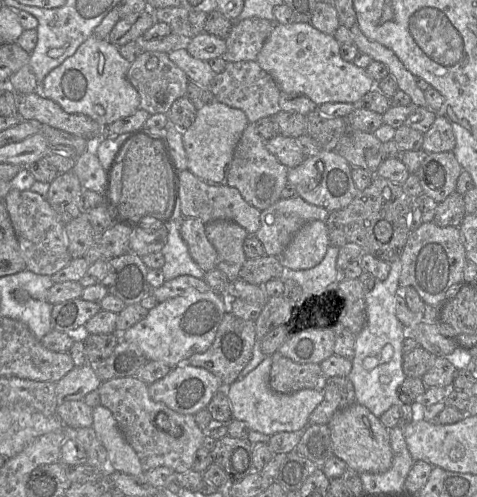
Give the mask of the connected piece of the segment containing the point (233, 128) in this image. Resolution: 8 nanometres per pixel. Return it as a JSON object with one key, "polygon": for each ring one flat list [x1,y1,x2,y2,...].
{"polygon":[[217,101,198,108,193,124,182,130,188,169,208,184,224,184,235,147,248,124,243,111]]}

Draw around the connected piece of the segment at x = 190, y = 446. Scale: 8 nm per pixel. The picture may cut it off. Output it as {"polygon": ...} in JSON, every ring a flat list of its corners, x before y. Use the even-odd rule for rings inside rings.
{"polygon":[[134,376,103,381,97,389,100,405,111,411,126,441,136,452,144,471,164,466,175,473,185,473,193,467,205,432,197,425,194,415,177,413,166,405,153,401,149,396,148,386],[158,413,165,413,172,419,181,428,181,435,174,437,158,429,154,425,154,418]]}

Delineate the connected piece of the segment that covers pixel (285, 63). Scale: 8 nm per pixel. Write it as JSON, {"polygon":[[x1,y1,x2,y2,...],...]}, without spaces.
{"polygon":[[307,22,275,23,256,61,272,76,281,92,305,95,317,106,324,103,356,104,376,84,364,68,341,57,340,43,333,35,323,33]]}

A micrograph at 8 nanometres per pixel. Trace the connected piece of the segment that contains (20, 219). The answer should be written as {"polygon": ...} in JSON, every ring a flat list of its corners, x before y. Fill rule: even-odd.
{"polygon":[[11,189,4,199,26,269,39,275,51,276,71,261,63,224,46,197,31,190]]}

